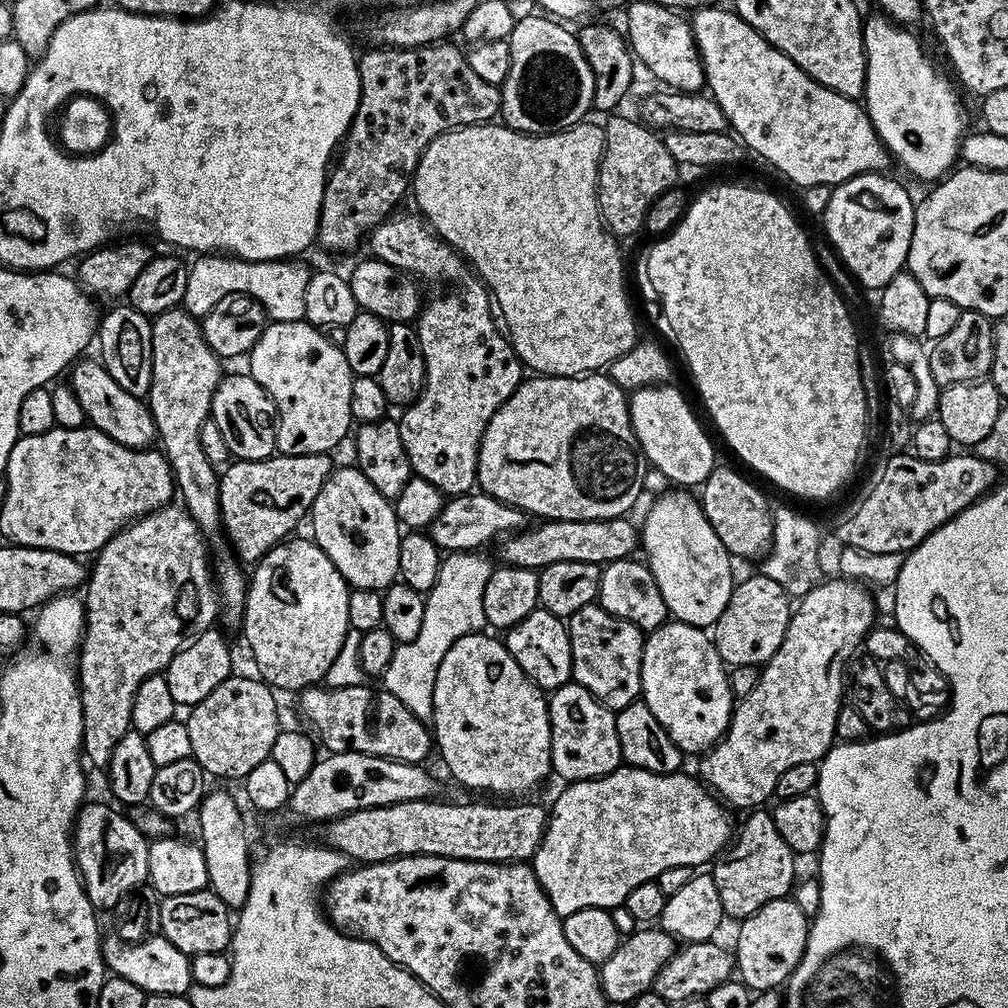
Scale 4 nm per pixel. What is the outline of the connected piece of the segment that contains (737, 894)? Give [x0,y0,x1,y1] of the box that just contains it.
[710,810,798,922]

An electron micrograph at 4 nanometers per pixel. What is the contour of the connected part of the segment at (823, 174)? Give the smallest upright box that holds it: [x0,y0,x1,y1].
[690,6,890,190]

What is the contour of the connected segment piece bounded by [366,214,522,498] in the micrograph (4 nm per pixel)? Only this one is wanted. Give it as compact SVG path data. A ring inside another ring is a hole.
M419 215L389 216L383 224L372 229L366 240L366 248L367 244L372 251L369 253L375 259L384 260L390 266L421 281L437 280L440 284L448 284L452 291L438 297L433 304L425 303L415 321L414 327L422 342L424 355L424 388L420 391L420 397L403 409L404 417L399 417L398 423L402 446L410 458L413 473L426 478L426 482L434 485L445 497L462 496L477 487L476 463L480 439L489 418L502 406L502 402L506 402L506 398L510 398L510 394L514 394L520 384L520 359L516 357L516 352L494 315L494 301L484 287L484 281L472 271L468 261L455 248L448 245L441 236L437 236L427 223L422 222Z

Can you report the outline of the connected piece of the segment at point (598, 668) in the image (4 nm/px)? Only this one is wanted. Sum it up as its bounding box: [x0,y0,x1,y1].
[566,602,645,710]

